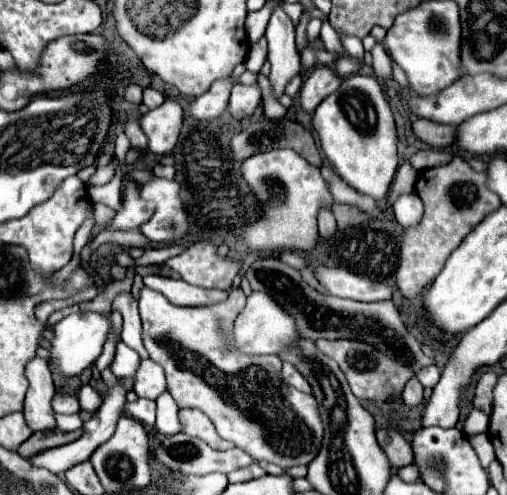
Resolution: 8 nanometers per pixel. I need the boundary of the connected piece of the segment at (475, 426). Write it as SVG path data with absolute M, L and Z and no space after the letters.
M472 409L464 422L463 431L467 436L481 434L487 432L487 426L489 426L489 416Z

